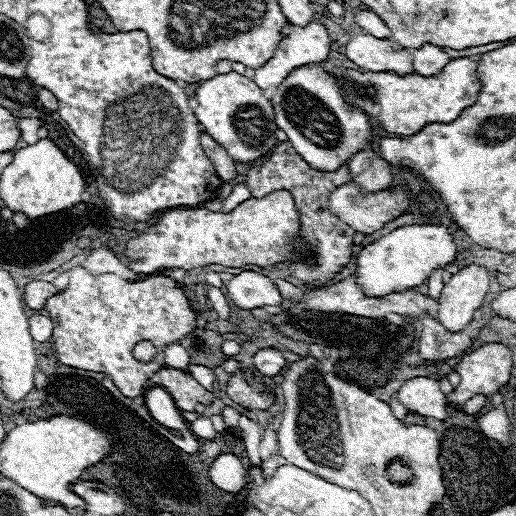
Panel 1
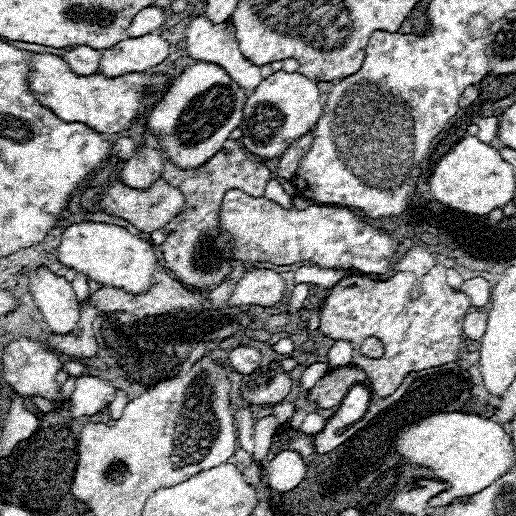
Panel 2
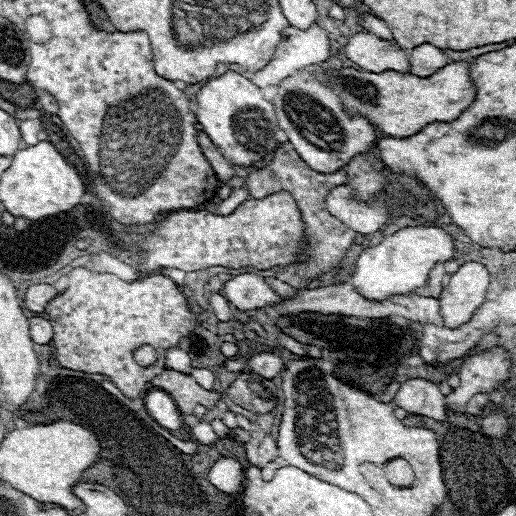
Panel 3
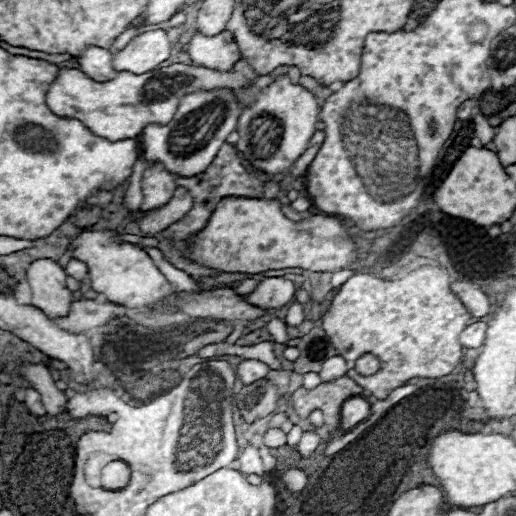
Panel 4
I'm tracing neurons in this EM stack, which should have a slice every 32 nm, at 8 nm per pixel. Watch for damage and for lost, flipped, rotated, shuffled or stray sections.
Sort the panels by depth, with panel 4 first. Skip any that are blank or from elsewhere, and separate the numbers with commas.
4, 3, 1, 2

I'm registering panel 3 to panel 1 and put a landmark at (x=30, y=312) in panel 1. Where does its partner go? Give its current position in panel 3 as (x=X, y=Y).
(x=30, y=312)

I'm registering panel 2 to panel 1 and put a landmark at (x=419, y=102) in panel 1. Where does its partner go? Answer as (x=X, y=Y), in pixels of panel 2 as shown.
(x=96, y=102)

